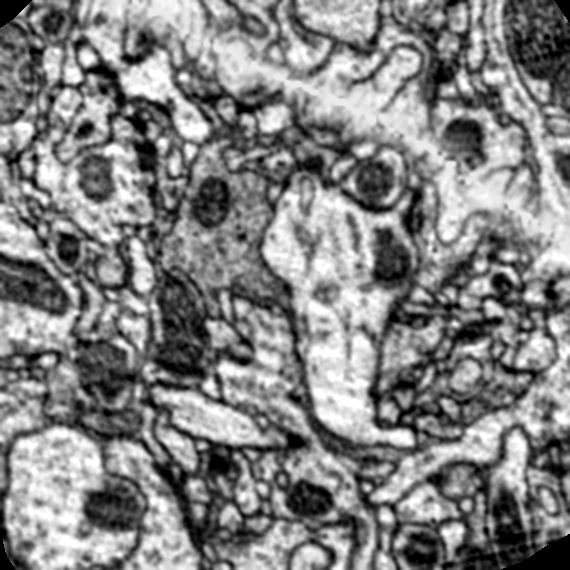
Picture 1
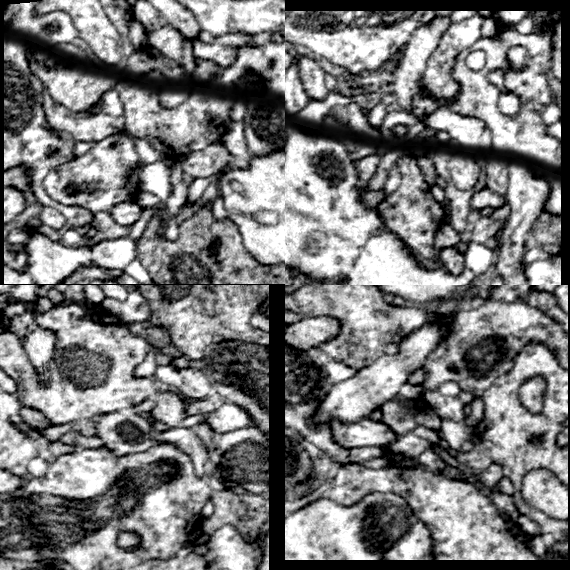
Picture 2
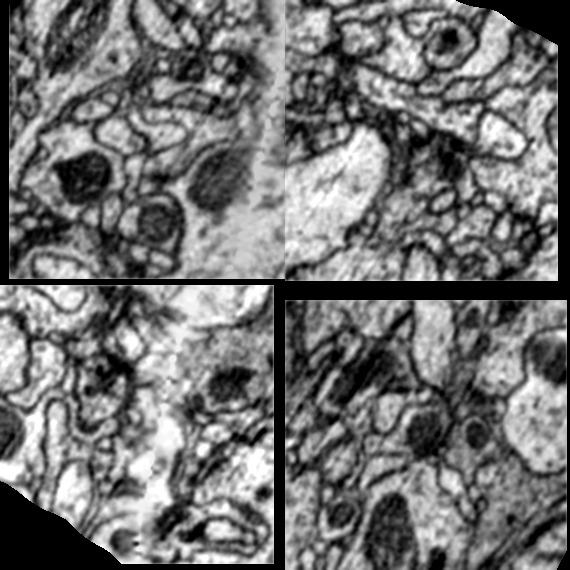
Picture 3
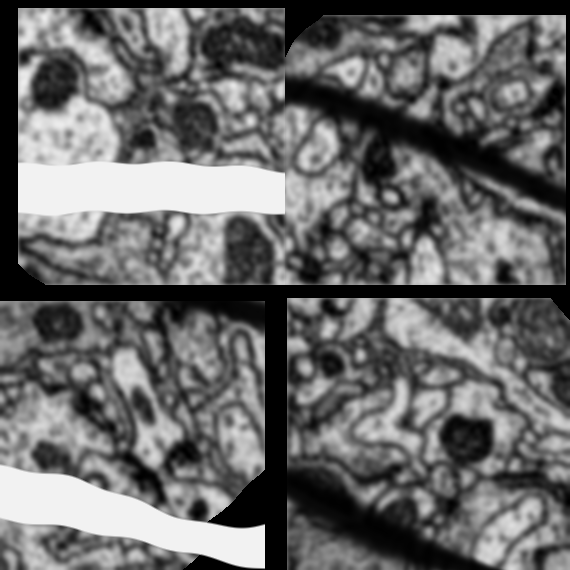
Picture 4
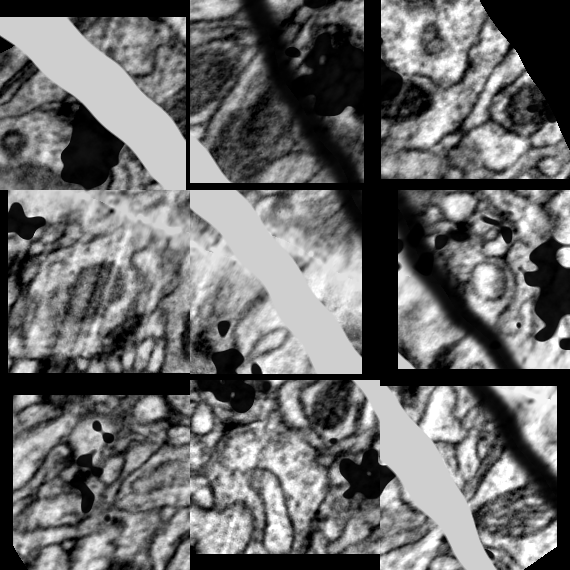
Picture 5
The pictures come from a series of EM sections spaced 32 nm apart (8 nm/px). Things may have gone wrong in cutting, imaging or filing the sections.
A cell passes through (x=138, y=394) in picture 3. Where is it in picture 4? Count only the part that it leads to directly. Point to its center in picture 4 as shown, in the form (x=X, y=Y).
(x=156, y=349)

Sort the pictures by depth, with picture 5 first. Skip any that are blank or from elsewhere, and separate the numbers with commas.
5, 2, 1, 4, 3

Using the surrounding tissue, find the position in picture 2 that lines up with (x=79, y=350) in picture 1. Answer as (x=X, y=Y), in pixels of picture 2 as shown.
(x=217, y=477)

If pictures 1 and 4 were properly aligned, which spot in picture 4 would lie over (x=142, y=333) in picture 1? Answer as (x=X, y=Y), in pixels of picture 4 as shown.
(x=232, y=88)

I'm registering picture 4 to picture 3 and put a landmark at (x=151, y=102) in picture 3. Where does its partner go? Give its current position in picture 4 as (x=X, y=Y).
(x=382, y=384)

